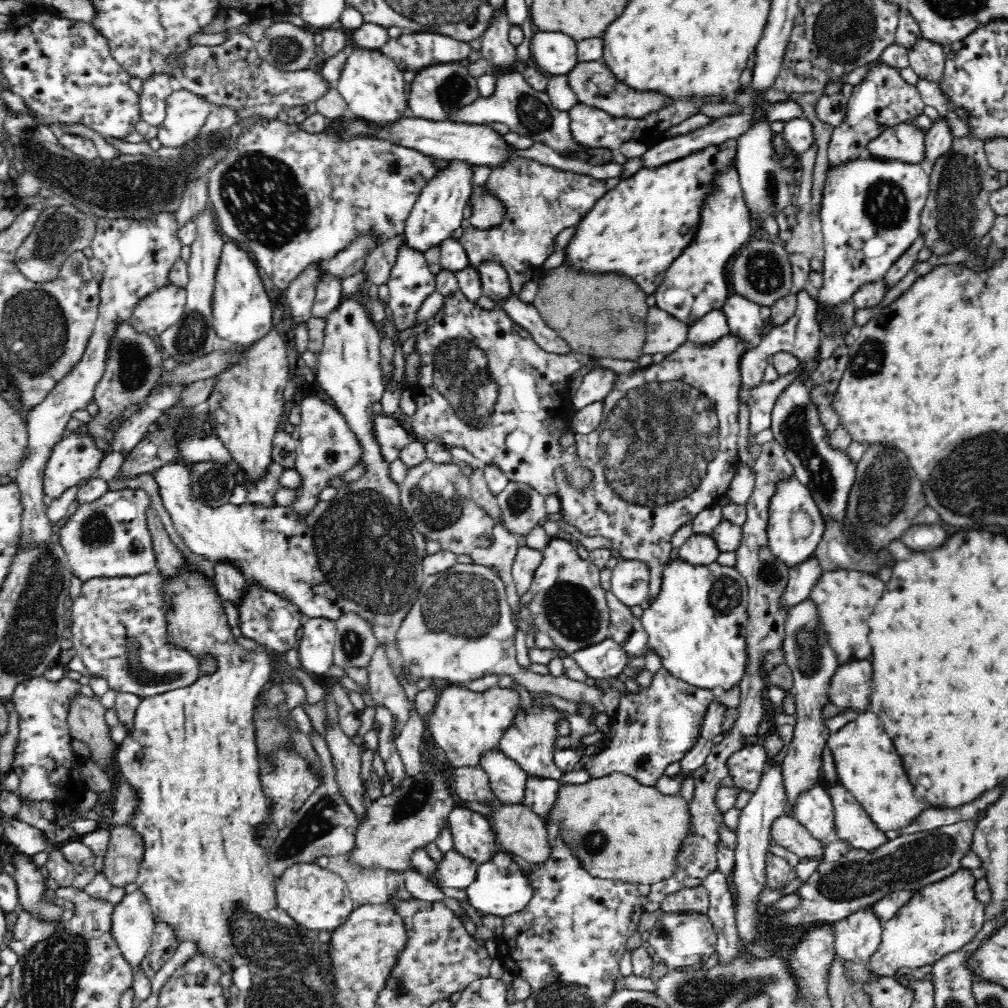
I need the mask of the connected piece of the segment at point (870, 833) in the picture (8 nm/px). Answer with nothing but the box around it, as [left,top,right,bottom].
[828,785,890,852]

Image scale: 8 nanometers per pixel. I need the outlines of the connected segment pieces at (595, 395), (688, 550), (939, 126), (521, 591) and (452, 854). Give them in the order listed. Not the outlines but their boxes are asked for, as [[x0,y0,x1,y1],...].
[[569,369,613,409],[678,536,720,567],[919,117,951,173],[512,545,544,596],[439,847,479,889]]

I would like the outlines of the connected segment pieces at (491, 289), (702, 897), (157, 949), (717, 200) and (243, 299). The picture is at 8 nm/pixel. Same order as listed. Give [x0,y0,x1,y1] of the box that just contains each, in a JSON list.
[[467,259,512,304],[662,884,709,916],[138,924,177,981],[656,168,751,327],[211,240,274,344]]

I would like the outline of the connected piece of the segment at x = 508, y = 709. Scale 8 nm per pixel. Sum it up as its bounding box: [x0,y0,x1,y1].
[425,684,520,767]

